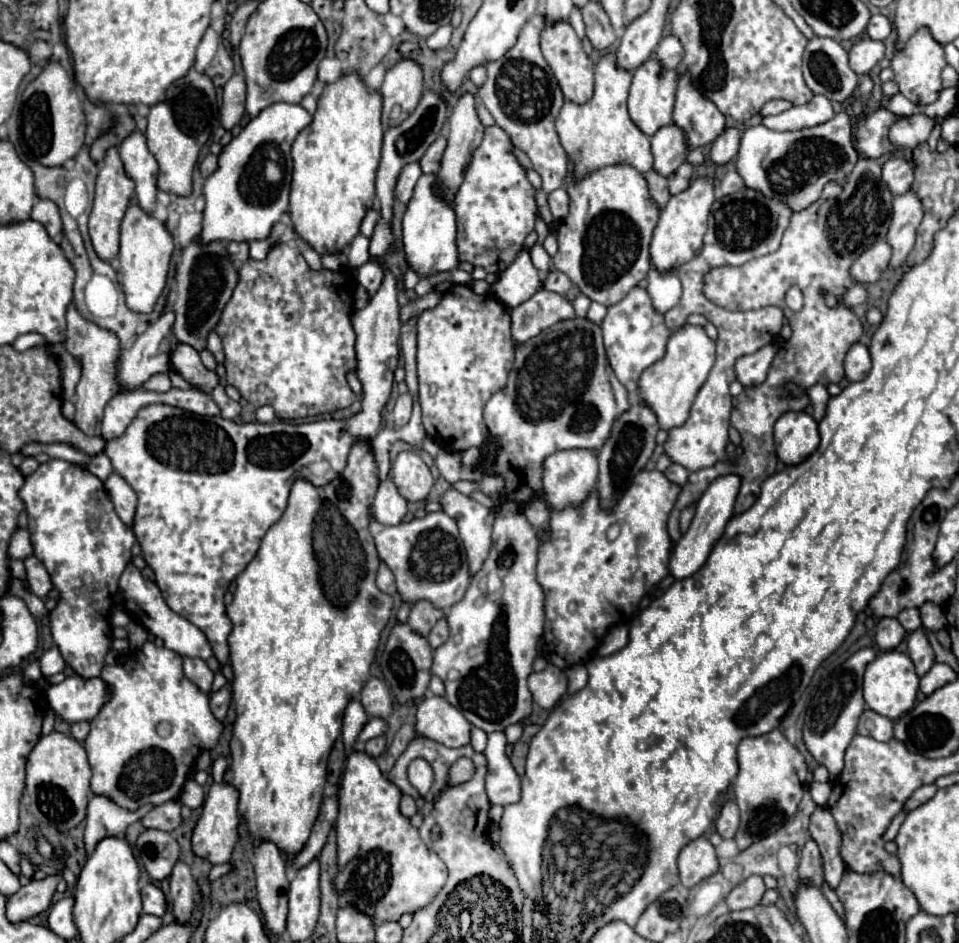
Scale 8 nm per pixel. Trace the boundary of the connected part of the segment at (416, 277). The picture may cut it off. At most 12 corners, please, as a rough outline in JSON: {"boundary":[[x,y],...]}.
{"boundary":[[414,268],[406,270],[404,286],[406,298],[414,298],[414,286],[420,282],[420,274]]}

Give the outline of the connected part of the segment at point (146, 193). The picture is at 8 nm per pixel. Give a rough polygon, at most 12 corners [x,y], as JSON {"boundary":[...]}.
{"boundary":[[142,132],[128,134],[118,152],[136,182],[146,212],[156,206],[158,162]]}

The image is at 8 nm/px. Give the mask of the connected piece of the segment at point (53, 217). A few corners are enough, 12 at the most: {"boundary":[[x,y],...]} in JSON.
{"boundary":[[40,198],[32,220],[44,224],[56,238],[62,234],[62,218],[56,202]]}

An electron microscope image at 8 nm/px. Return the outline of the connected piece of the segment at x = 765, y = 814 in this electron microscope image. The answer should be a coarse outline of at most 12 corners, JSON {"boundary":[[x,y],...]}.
{"boundary":[[774,728],[738,746],[738,848],[776,832],[806,760]]}

